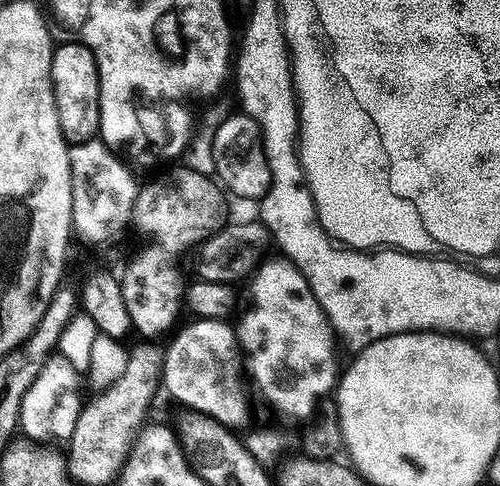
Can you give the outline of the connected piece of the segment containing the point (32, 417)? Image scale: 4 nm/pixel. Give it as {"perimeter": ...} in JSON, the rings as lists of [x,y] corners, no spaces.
{"perimeter":[[[51,355],[49,359],[44,363],[44,367],[36,375],[36,379],[28,391],[24,395],[22,400],[22,409],[18,412],[18,423],[23,433],[27,438],[35,440],[39,443],[47,442],[50,438],[55,437],[56,440],[62,441],[58,443],[69,442],[72,431],[76,427],[76,419],[80,415],[82,406],[84,404],[84,397],[81,397],[77,393],[78,389],[78,377],[80,377],[79,370],[72,367],[72,363],[68,359],[61,355]]]}

